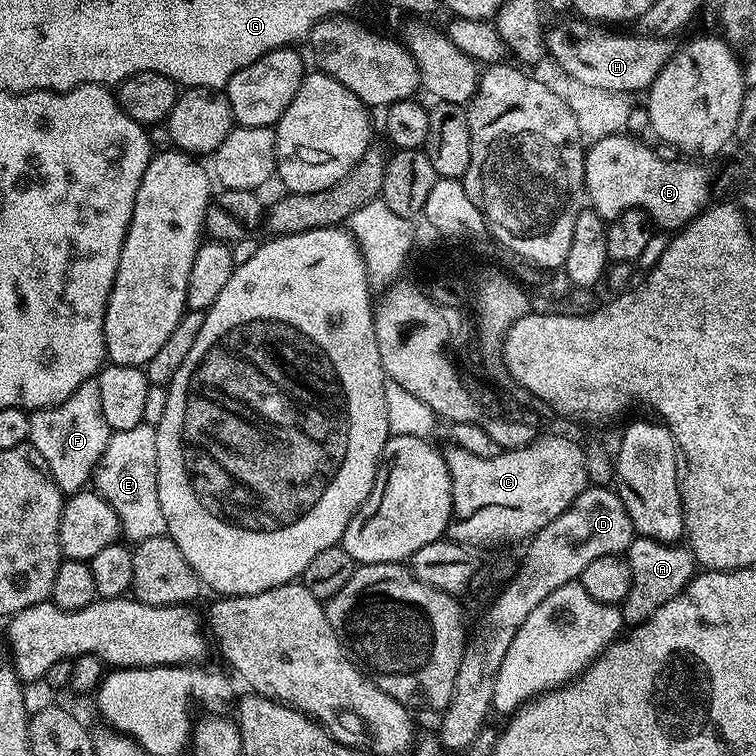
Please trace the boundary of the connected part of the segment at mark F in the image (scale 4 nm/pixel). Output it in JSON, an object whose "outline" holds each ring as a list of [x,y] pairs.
{"outline":[[[95,379],[87,380],[66,400],[50,409],[31,413],[29,443],[45,458],[61,493],[72,495],[83,491],[91,481],[101,455],[105,452],[111,429],[102,417],[102,404]]]}

